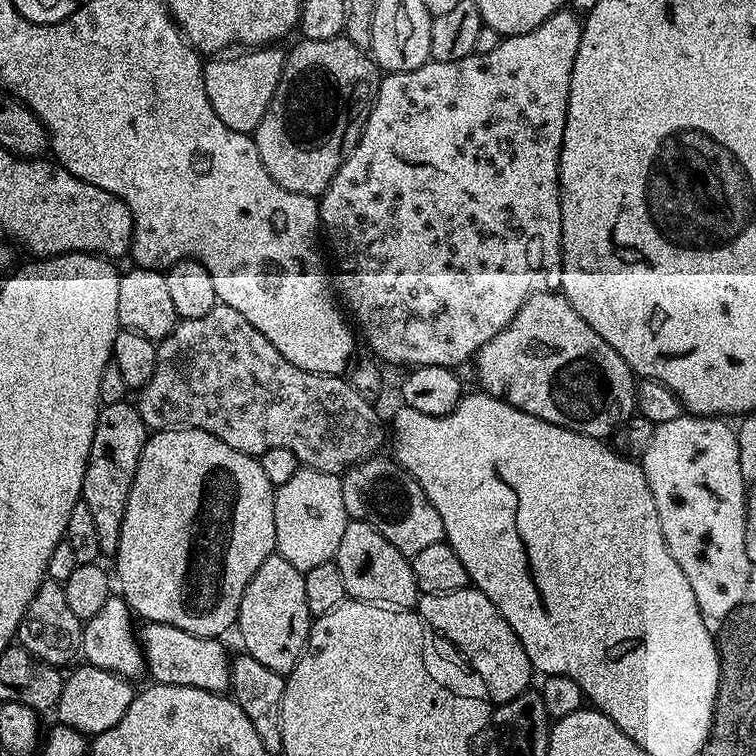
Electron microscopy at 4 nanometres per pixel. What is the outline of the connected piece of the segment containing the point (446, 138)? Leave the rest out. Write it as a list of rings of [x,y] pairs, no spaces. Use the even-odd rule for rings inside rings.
[[[561,10],[550,14],[550,18],[546,18],[546,22],[534,26],[534,30],[530,30],[526,34],[503,37],[500,44],[494,46],[494,50],[490,50],[490,54],[473,54],[461,60],[455,60],[454,62],[438,62],[437,60],[432,60],[422,65],[418,70],[387,73],[379,81],[376,90],[376,100],[372,103],[372,109],[368,115],[366,126],[360,135],[360,141],[354,145],[351,154],[344,159],[342,166],[338,170],[338,174],[334,174],[330,186],[318,200],[322,232],[323,235],[328,235],[328,240],[332,243],[332,252],[336,255],[336,264],[340,267],[340,273],[337,276],[335,273],[334,276],[335,291],[339,293],[342,300],[342,295],[344,295],[345,301],[343,300],[343,303],[346,305],[347,311],[350,313],[351,319],[354,321],[362,340],[362,335],[364,335],[364,340],[368,343],[369,350],[373,352],[369,353],[377,361],[383,362],[385,365],[387,365],[386,363],[408,364],[407,366],[438,366],[439,368],[455,369],[457,367],[456,364],[464,364],[467,360],[469,363],[475,357],[476,353],[480,351],[480,348],[486,346],[486,342],[490,342],[490,338],[494,338],[496,334],[502,331],[512,321],[514,314],[518,314],[518,310],[522,310],[522,306],[535,292],[556,292],[559,289],[560,283],[562,282],[560,151],[562,150],[562,138],[566,130],[566,110],[568,109],[568,99],[570,98],[570,74],[574,70],[574,58],[578,54],[578,42],[582,38],[583,29],[584,25],[581,17],[575,11]]]

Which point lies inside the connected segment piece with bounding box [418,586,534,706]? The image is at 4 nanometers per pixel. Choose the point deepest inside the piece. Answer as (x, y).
(467, 620)

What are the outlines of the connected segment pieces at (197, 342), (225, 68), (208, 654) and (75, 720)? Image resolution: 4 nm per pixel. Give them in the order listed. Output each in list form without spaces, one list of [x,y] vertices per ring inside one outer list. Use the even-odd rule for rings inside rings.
[[[219,302],[214,306],[214,310],[210,310],[210,314],[205,314],[202,318],[180,320],[176,329],[165,340],[157,343],[154,374],[150,378],[150,382],[146,382],[146,386],[139,389],[138,396],[140,396],[140,400],[135,401],[135,406],[140,411],[145,428],[152,432],[164,432],[168,428],[206,430],[210,434],[222,438],[222,442],[226,442],[226,446],[234,446],[234,450],[242,450],[242,454],[257,458],[266,450],[274,450],[274,446],[282,446],[286,450],[294,450],[301,465],[317,468],[323,472],[337,474],[347,472],[355,464],[375,457],[379,453],[376,451],[379,450],[380,443],[383,440],[385,443],[386,440],[386,428],[385,425],[384,428],[380,425],[380,416],[372,409],[373,401],[369,397],[358,394],[358,390],[354,390],[352,383],[344,376],[323,376],[306,370],[298,370],[298,366],[294,366],[294,362],[286,362],[286,358],[282,358],[282,354],[278,354],[278,350],[274,350],[274,346],[270,346],[270,342],[266,342],[266,338],[262,338],[262,334],[258,334],[258,330],[254,330],[254,326],[250,326],[250,322],[246,318],[242,318],[242,314],[238,314],[238,310]]]
[[[252,46],[237,52],[240,52],[237,56],[212,58],[209,59],[212,61],[204,64],[206,98],[210,98],[214,114],[218,114],[218,118],[222,118],[230,130],[252,134],[255,133],[258,122],[262,122],[266,106],[270,106],[274,90],[278,90],[286,52],[280,46]],[[224,58],[225,60],[220,60]]]
[[[151,622],[145,623],[142,628],[142,647],[144,649],[144,662],[146,665],[147,675],[152,675],[151,679],[157,684],[173,684],[174,686],[194,686],[198,690],[210,690],[211,692],[219,692],[221,694],[227,693],[230,688],[230,681],[232,679],[232,669],[230,667],[230,652],[220,645],[219,639],[211,636],[195,636],[189,632],[178,630],[178,626],[170,626],[169,624],[153,624]]]
[[[87,662],[81,665],[81,668],[73,667],[73,672],[64,676],[62,694],[58,694],[54,715],[59,723],[91,738],[102,734],[102,730],[110,730],[110,726],[116,725],[122,719],[122,714],[130,710],[130,702],[136,697],[137,689],[132,688],[131,679],[114,674],[110,670],[102,670]]]

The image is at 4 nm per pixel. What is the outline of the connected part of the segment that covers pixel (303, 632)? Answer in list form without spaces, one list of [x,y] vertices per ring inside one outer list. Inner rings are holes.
[[[278,554],[266,557],[254,578],[250,578],[250,586],[246,586],[242,594],[240,612],[236,615],[243,651],[258,658],[269,670],[281,674],[292,672],[306,651],[313,619],[312,611],[306,606],[304,573]]]

